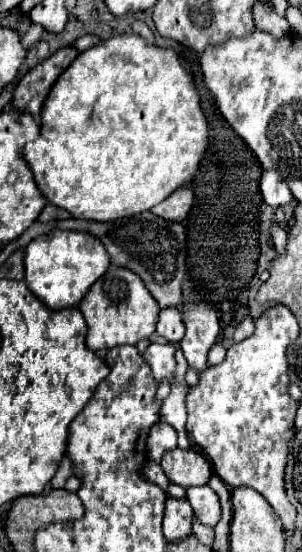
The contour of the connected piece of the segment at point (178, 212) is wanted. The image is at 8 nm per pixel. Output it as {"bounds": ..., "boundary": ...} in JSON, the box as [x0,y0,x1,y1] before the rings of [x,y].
{"bounds":[150,188,192,222],"boundary":[[[178,188],[176,192],[172,192],[166,200],[162,200],[160,204],[156,204],[154,208],[150,208],[156,216],[162,216],[164,220],[174,220],[180,222],[186,218],[186,214],[190,212],[190,204],[192,204],[192,192],[188,188]]]}

